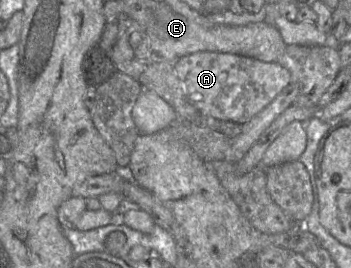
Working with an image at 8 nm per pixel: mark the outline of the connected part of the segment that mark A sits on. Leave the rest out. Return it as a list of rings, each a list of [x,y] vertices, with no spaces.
[[[198,52],[179,58],[173,69],[188,101],[207,117],[244,124],[269,105],[291,83],[290,72],[277,62],[213,52]]]

